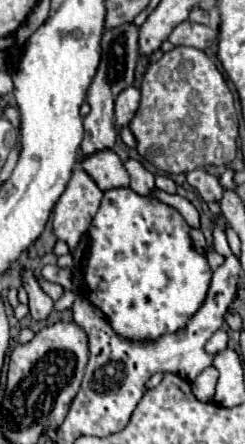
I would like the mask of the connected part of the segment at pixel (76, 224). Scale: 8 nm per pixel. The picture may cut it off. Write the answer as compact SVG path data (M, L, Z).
M76 167L72 173L72 179L68 181L66 191L60 195L60 199L56 201L56 207L54 207L54 235L70 247L70 253L76 251L80 237L88 231L88 225L90 225L92 217L96 215L96 209L100 207L102 195L104 193L98 189L94 179L88 173L84 173L84 169Z

